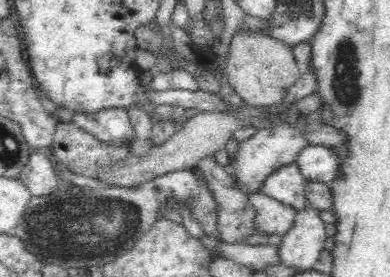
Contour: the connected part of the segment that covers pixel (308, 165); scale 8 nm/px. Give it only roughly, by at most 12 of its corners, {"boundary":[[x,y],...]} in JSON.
{"boundary":[[308,145],[295,162],[308,181],[330,185],[341,158],[331,147]]}

